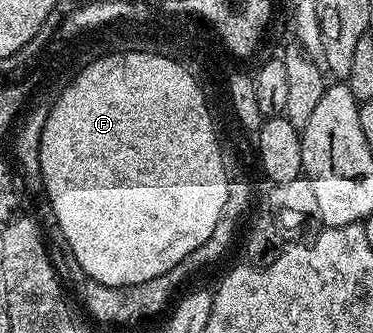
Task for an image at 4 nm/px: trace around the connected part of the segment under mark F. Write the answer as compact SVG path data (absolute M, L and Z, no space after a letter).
M117 55L117 59L101 59L101 63L93 63L69 91L65 91L65 99L54 101L47 123L43 126L41 140L36 144L37 163L41 166L41 179L45 182L45 195L53 206L57 217L56 230L63 233L69 249L73 249L72 258L81 266L82 272L94 283L102 283L108 287L130 287L143 281L151 281L151 277L159 277L167 273L183 257L187 257L211 233L215 233L215 225L223 213L223 205L227 197L227 176L223 171L222 158L217 151L217 143L213 143L213 129L209 128L209 115L205 115L205 103L201 103L201 91L193 87L193 79L181 71L181 67L173 67L169 59L153 59L150 55Z

